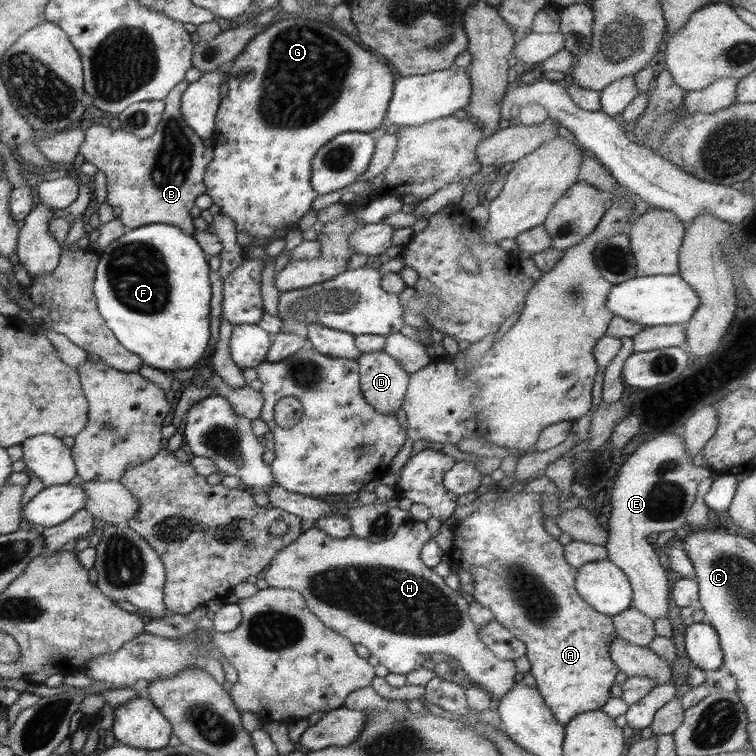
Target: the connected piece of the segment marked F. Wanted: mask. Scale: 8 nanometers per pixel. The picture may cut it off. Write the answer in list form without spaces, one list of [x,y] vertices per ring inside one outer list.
[[[151,223],[107,244],[95,267],[93,294],[98,313],[119,344],[157,370],[191,368],[209,342],[208,257],[176,226]]]

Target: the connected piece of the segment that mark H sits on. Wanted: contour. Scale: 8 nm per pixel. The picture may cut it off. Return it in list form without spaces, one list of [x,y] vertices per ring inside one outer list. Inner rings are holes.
[[[409,520],[403,523],[401,528],[397,529],[397,531],[393,533],[393,536],[389,537],[387,540],[379,542],[371,542],[365,539],[355,538],[353,535],[349,535],[345,538],[331,538],[331,536],[327,536],[323,530],[311,528],[303,531],[295,539],[295,542],[291,542],[291,544],[283,547],[283,550],[275,554],[260,576],[265,583],[267,583],[267,587],[297,591],[303,597],[306,607],[329,630],[343,635],[353,646],[354,644],[361,644],[361,646],[365,646],[370,655],[375,656],[378,660],[378,664],[385,666],[389,673],[403,675],[409,674],[409,672],[422,667],[422,663],[427,654],[431,655],[433,652],[441,652],[441,654],[446,654],[449,659],[454,659],[454,661],[460,665],[465,674],[473,680],[474,685],[478,685],[483,688],[483,690],[487,691],[490,695],[501,698],[507,690],[516,684],[516,682],[513,681],[513,676],[515,676],[516,673],[513,661],[495,658],[495,654],[493,654],[491,650],[489,650],[487,646],[485,646],[483,642],[477,638],[476,626],[473,624],[469,614],[467,613],[467,607],[469,607],[467,601],[465,601],[465,599],[459,595],[457,591],[451,590],[451,588],[447,587],[443,583],[443,578],[436,576],[430,569],[424,566],[425,564],[423,564],[423,562],[421,562],[419,553],[421,552],[421,547],[428,541],[429,538],[429,531],[425,527],[425,523],[415,520]]]

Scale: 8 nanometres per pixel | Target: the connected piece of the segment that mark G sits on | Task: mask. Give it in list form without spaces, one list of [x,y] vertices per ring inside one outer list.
[[[303,14],[299,16],[299,18],[291,18],[289,20],[280,20],[279,22],[267,27],[266,30],[260,31],[259,33],[253,37],[249,38],[249,42],[245,44],[244,50],[241,50],[241,52],[238,54],[238,56],[235,56],[233,59],[233,64],[231,68],[226,73],[226,84],[228,85],[229,91],[227,92],[227,96],[223,98],[220,101],[219,106],[217,106],[217,110],[215,110],[215,124],[214,124],[214,134],[213,134],[213,141],[211,145],[211,149],[213,151],[213,158],[211,158],[211,162],[207,164],[205,168],[205,172],[203,174],[203,185],[205,185],[205,193],[209,198],[211,198],[211,204],[215,204],[215,206],[219,207],[219,213],[229,216],[231,220],[234,222],[235,231],[236,232],[245,232],[247,235],[250,235],[253,237],[253,242],[255,242],[255,245],[251,245],[249,251],[253,250],[262,250],[262,248],[265,247],[265,245],[271,243],[273,240],[277,240],[277,238],[273,239],[273,233],[277,231],[277,229],[291,229],[294,228],[294,224],[296,221],[301,218],[301,216],[307,212],[309,212],[309,209],[314,208],[313,204],[315,203],[315,200],[317,200],[318,196],[316,192],[311,188],[311,159],[313,158],[313,155],[315,155],[315,152],[319,150],[319,148],[323,147],[327,141],[330,141],[331,138],[335,137],[335,135],[344,133],[344,132],[358,132],[358,133],[372,133],[377,132],[379,129],[379,126],[381,126],[381,122],[383,122],[383,118],[385,118],[385,114],[387,112],[387,106],[390,102],[391,96],[392,96],[392,89],[394,84],[394,79],[392,75],[392,69],[388,65],[388,63],[385,63],[378,57],[376,54],[371,52],[365,52],[363,48],[359,48],[357,44],[353,44],[347,36],[343,36],[343,34],[339,34],[339,32],[335,32],[335,30],[331,30],[329,26],[323,26],[323,24],[319,24],[319,22],[311,22],[311,20],[303,20],[301,18]]]

